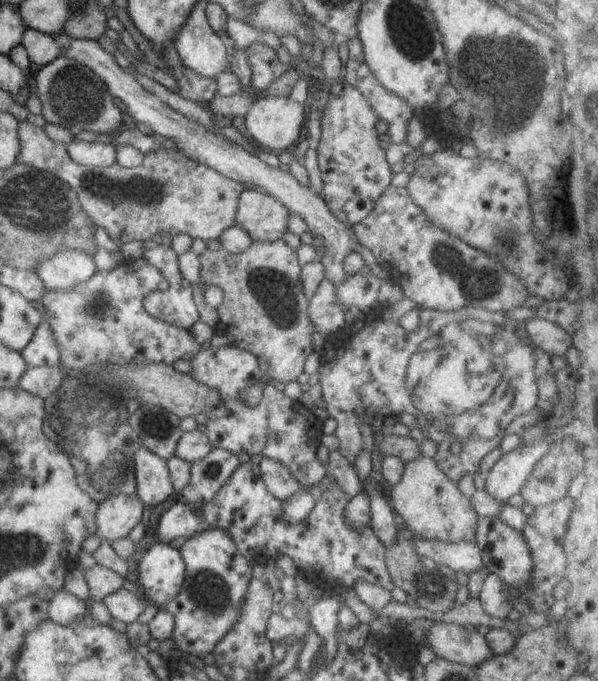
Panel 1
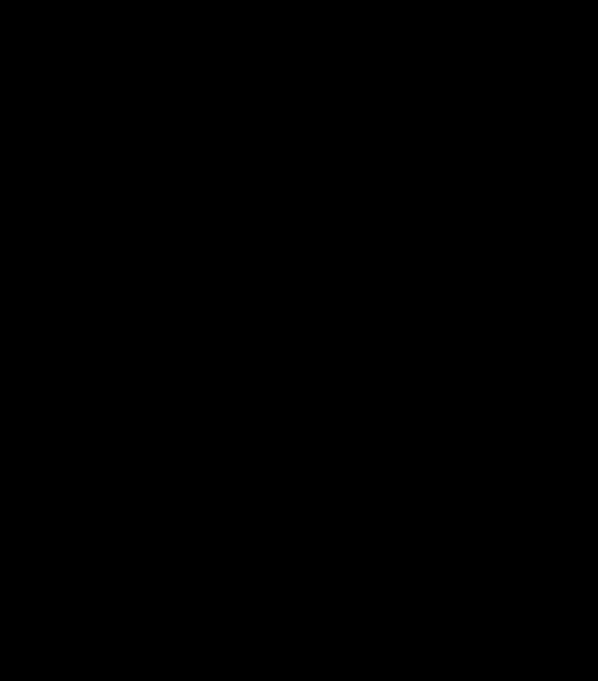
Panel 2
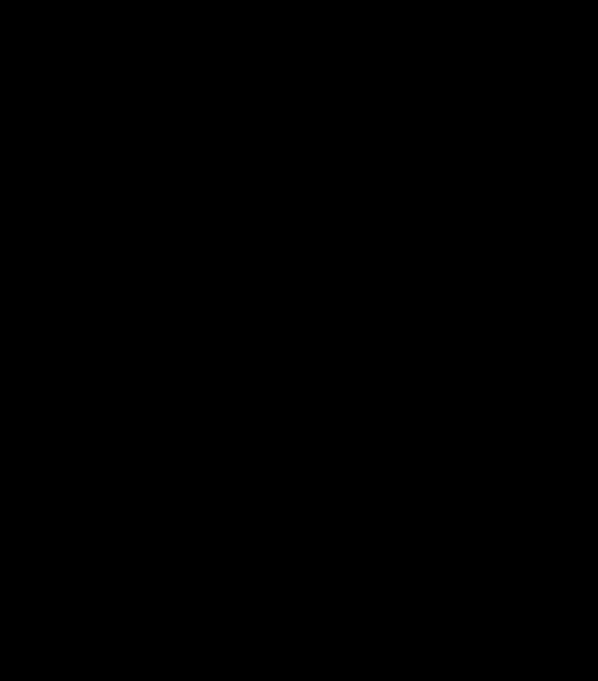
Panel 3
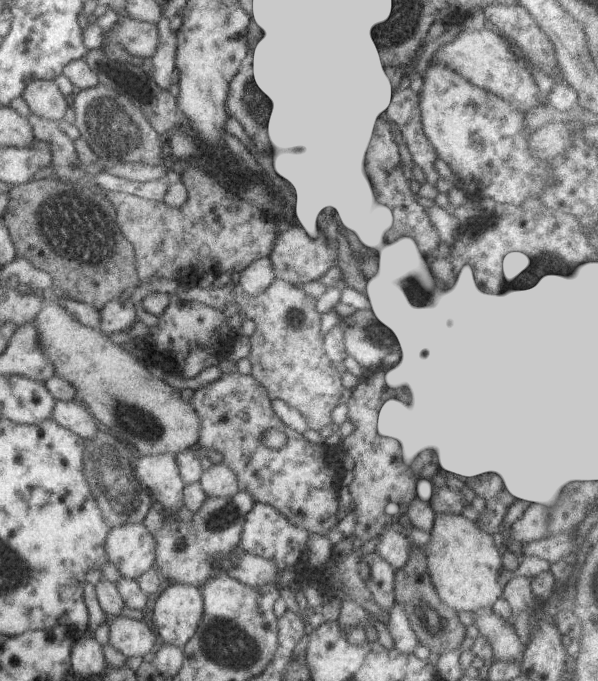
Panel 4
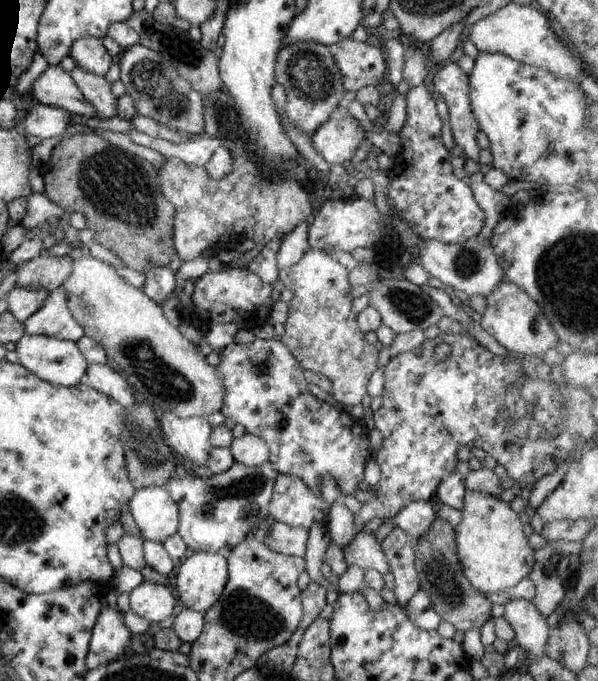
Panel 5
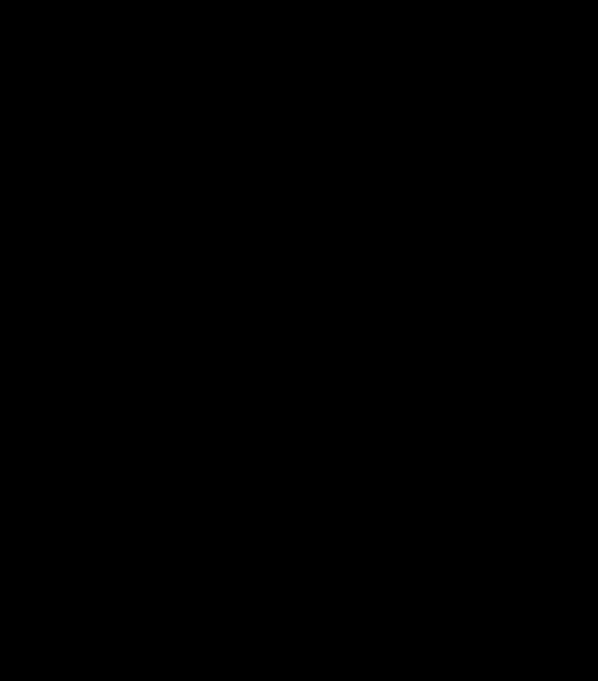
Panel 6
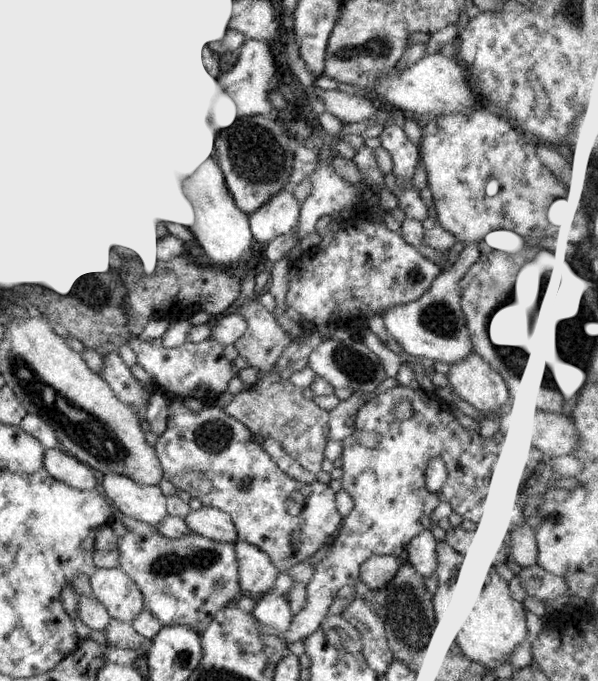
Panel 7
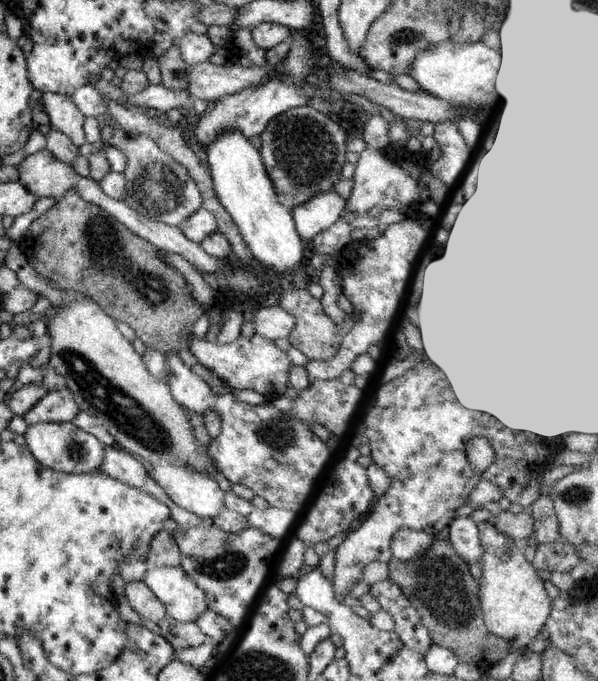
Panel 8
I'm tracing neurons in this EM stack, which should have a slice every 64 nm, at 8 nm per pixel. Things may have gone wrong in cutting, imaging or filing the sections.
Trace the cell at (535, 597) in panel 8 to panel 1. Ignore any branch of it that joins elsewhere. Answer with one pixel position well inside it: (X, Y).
(431, 506)

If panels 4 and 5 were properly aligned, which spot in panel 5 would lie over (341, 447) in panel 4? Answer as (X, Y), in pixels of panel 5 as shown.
(371, 419)

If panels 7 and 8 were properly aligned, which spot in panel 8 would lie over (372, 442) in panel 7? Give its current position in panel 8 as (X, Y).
(401, 419)

